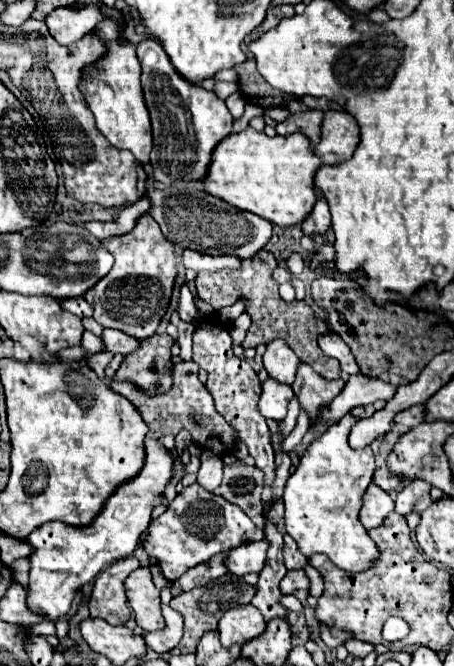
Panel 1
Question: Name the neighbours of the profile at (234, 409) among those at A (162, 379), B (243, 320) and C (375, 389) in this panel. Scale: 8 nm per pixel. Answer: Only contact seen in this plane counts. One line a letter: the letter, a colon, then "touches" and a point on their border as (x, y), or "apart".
A: apart
B: touches (229, 334)
C: apart

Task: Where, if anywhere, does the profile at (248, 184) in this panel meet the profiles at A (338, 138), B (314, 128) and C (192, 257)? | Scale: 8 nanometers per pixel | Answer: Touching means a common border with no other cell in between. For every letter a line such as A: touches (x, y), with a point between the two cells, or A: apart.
A: touches (316, 155)
B: touches (304, 134)
C: apart

